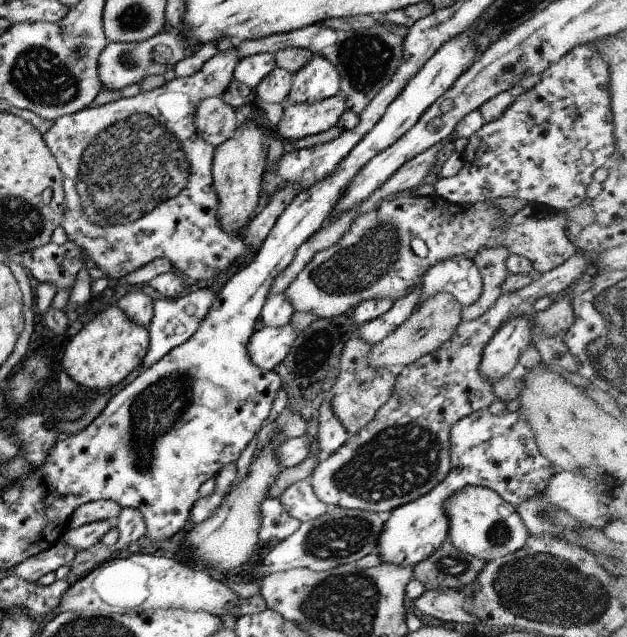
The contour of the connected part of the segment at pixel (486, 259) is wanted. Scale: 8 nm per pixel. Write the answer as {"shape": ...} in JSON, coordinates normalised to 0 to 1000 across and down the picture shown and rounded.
{"shape":[[[802,386],[770,389],[753,403],[769,438],[769,455],[751,479],[737,480],[735,501],[751,504],[770,495],[789,476],[802,457],[802,441],[810,435],[807,403],[810,391]]]}

